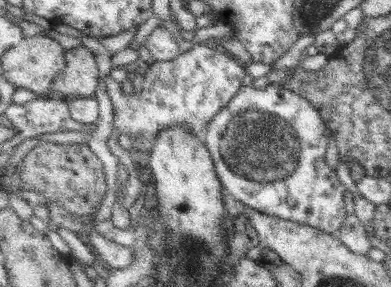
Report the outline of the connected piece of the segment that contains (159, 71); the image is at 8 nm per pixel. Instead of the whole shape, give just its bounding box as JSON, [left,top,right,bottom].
[104,43,249,143]

